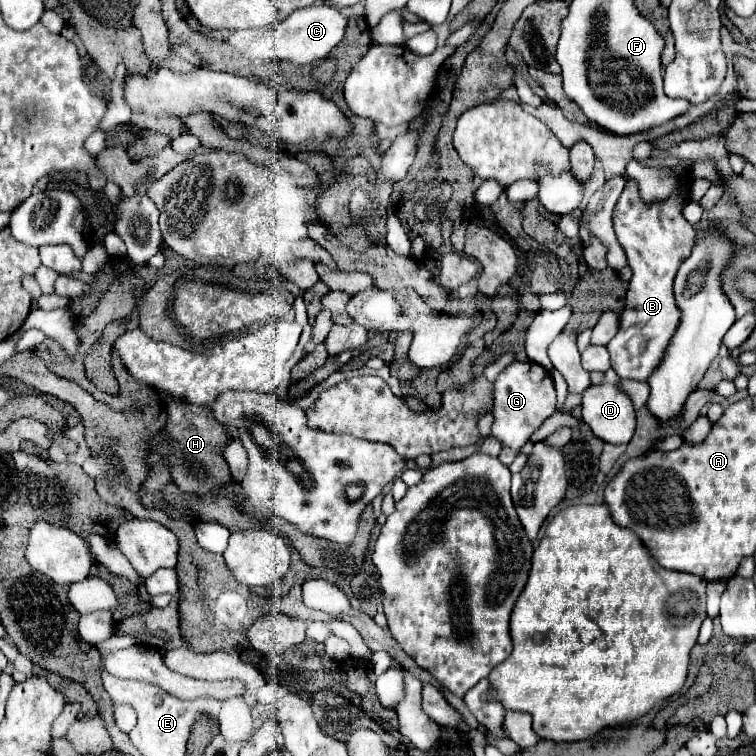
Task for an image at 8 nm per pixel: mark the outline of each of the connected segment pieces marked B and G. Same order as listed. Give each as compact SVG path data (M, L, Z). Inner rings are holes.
M634 180L624 188L616 210L614 210L614 230L616 236L626 250L628 266L634 276L630 280L624 310L618 318L618 332L606 344L612 368L620 378L642 380L660 366L666 348L680 324L680 308L674 300L672 282L680 268L680 264L690 256L696 230L682 216L682 208L688 204L688 190L682 188L674 200L666 200L666 204L658 204L658 208L642 208L638 204L638 192L634 192Z
M514 362L496 376L494 382L494 424L492 436L512 450L522 448L528 438L556 412L556 390L550 374L536 362Z

